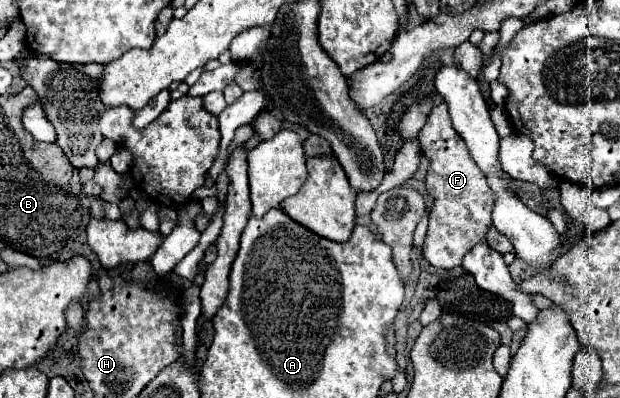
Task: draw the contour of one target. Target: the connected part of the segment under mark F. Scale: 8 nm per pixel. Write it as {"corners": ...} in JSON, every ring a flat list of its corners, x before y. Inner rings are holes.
{"corners":[[440,100,430,116,422,132,418,134,422,154,430,160,426,190,434,198,434,206,430,212,430,228,426,232,424,256,432,266,438,268,456,268,462,262,462,256,480,240,486,240,486,230,492,226,492,206,494,194,486,184,484,174,476,168,466,142,452,128,452,120,446,108,446,100]]}

